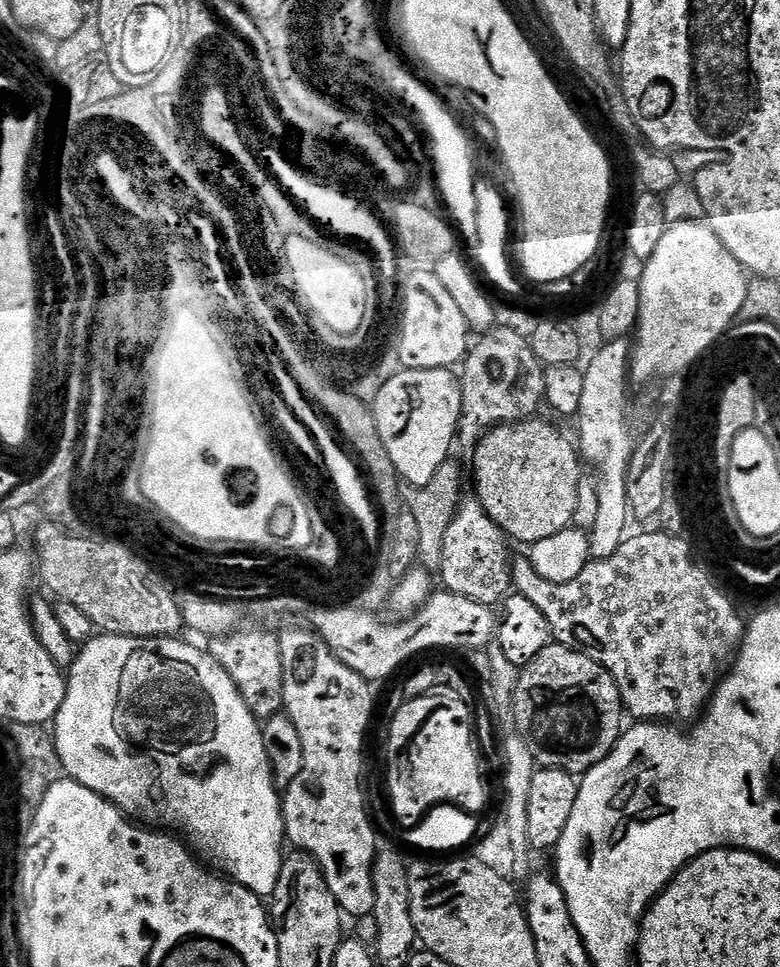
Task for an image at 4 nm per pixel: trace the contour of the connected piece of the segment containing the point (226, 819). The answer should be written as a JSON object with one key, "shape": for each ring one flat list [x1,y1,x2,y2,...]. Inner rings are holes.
{"shape":[[96,634,77,651,76,659,73,660,71,668,67,669,66,679,68,681,66,698,54,721,54,735,56,749,67,779,82,782,86,790,94,790,94,794,109,800,114,807,120,809,133,821,149,829,163,830,165,833,183,838,187,847,209,869,220,874,227,873,235,883,242,885,258,897,271,897,273,890,278,886,286,852,282,796,272,777,272,767,270,758,266,754,261,721,257,720,255,714,246,706,242,694,238,694,238,686,234,686,230,674,222,670,222,666,213,658,211,651,204,649,203,652,202,649,187,644,184,638,156,636,153,640,147,640]]}

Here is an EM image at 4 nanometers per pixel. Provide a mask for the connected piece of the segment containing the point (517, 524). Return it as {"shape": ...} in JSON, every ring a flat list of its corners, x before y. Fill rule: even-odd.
{"shape":[[529,418,521,420,518,424,499,424,497,428,491,428,485,434,480,443,475,445,472,456,472,476,476,479,476,492,474,492,475,499,480,501,480,505,486,510,486,514,492,519,495,524,504,531,504,535,508,537,509,541,515,542,525,546,531,546,542,542,546,538,554,538,554,534,558,534,562,530,573,527,572,519,574,518,574,506,578,502,578,486,582,479,580,473,580,464,582,465,582,457,578,451,577,445,572,444,555,428,552,424,547,424,541,418]]}

